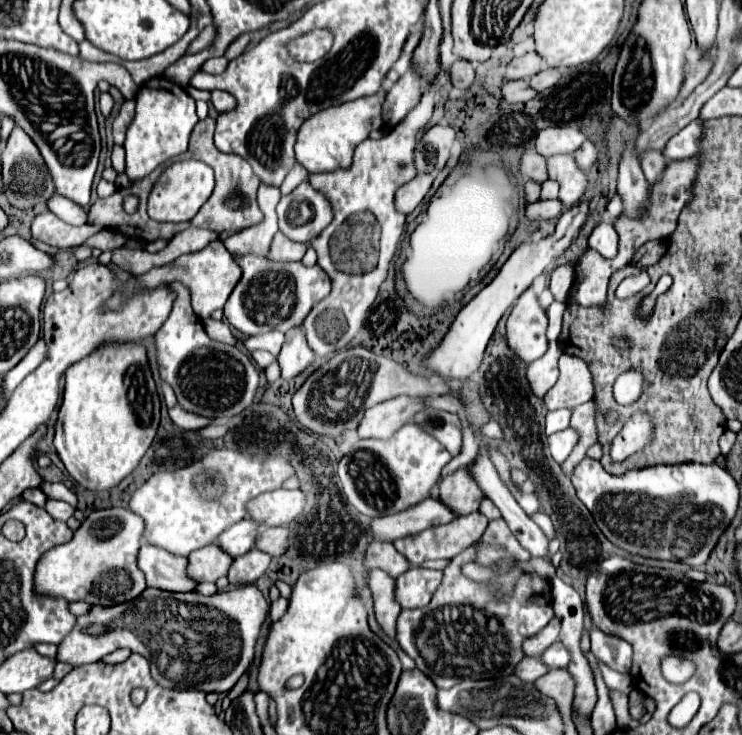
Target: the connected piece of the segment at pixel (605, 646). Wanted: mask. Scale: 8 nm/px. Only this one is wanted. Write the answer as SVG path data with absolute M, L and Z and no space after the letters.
M592 629L590 641L592 641L592 653L596 655L598 661L612 667L614 671L630 673L632 647L624 639L618 639L614 635L606 635L600 629Z

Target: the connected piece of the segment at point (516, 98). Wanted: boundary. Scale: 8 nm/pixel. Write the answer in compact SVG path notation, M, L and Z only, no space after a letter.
M508 81L502 85L502 99L508 103L526 103L536 97L536 91L526 81Z

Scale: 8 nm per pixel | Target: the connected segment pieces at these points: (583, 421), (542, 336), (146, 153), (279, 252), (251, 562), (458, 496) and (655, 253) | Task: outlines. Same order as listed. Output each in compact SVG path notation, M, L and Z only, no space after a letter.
M592 401L572 409L570 427L578 433L578 443L572 449L570 457L562 463L562 469L564 469L566 475L570 475L572 469L576 467L576 463L580 463L586 457L586 449L596 443L596 421L594 421L594 415L596 415L596 405Z
M528 289L520 295L506 321L506 343L522 363L530 365L546 353L546 327L548 317L538 305L536 295Z
M154 77L148 83L144 83L144 87L140 87L136 95L136 117L128 127L123 144L126 162L124 173L132 181L142 179L150 175L162 161L182 155L188 149L188 139L196 123L198 115L194 99L180 85L166 77Z
M278 231L272 239L272 247L268 251L268 259L272 261L300 261L306 253L306 243L290 241L282 231Z
M258 549L248 551L248 555L236 557L232 561L232 567L228 569L228 581L232 585L246 585L246 583L254 583L260 575L264 575L264 571L270 565L270 555L262 553Z
M458 469L456 473L444 477L438 487L440 487L438 499L442 503L448 503L448 507L452 507L452 511L456 511L456 517L478 511L478 505L484 497L480 487L468 475L466 469Z
M648 241L646 245L642 245L638 249L638 253L634 255L632 259L632 265L638 265L638 267L648 267L652 263L658 263L660 257L664 255L664 247L660 241Z

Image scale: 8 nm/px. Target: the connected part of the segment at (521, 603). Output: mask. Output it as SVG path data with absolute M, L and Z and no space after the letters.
M468 547L460 555L456 555L450 565L442 571L442 583L436 589L432 601L422 607L422 609L412 609L412 611L402 611L398 617L398 643L404 647L404 651L414 659L416 667L432 679L432 683L438 689L450 689L462 679L498 679L514 673L514 667L520 663L524 657L522 653L522 641L536 635L542 631L548 621L554 617L552 611L552 595L550 595L550 583L534 573L524 573L522 579L516 585L516 591L510 599L498 601L492 597L488 587L484 583L474 583L466 579L460 573L460 567L464 563L470 563L476 557L474 547Z

